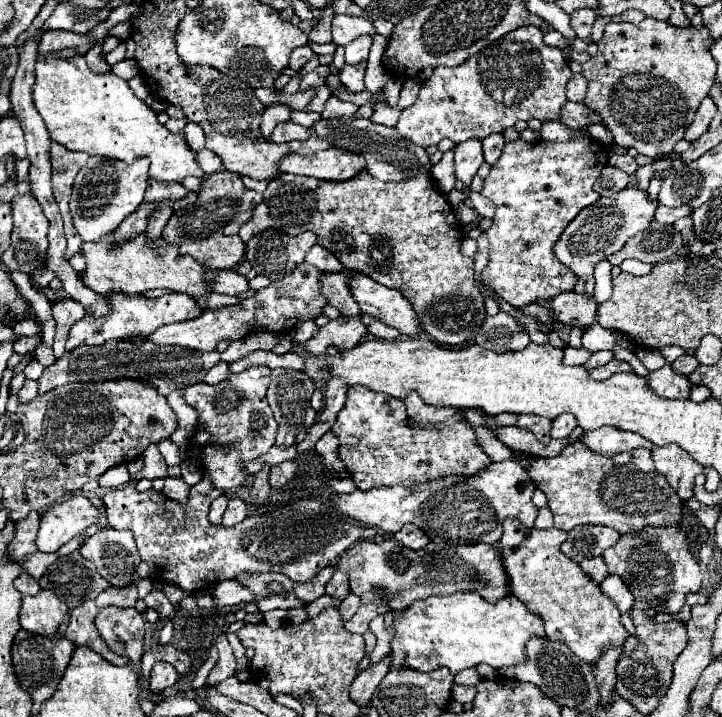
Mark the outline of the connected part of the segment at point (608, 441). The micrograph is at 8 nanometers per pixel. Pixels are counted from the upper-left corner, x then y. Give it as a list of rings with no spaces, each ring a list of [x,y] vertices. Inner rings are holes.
[[[600,427],[596,431],[586,431],[582,435],[582,441],[598,455],[616,455],[624,451],[634,451],[638,447],[644,447],[648,451],[654,449],[654,445],[648,439],[616,427]]]

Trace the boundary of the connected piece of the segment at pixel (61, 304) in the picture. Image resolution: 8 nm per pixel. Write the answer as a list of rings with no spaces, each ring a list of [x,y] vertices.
[[[64,297],[64,299],[58,299],[52,307],[52,315],[54,315],[54,321],[56,321],[56,337],[54,337],[54,355],[56,357],[62,357],[64,355],[64,343],[66,343],[66,335],[70,331],[70,327],[80,321],[86,311],[80,303],[74,303],[74,299],[70,297]]]

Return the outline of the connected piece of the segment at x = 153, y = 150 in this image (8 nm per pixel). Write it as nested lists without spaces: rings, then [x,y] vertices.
[[[64,49],[36,57],[36,81],[32,87],[34,107],[46,123],[50,139],[70,151],[122,159],[126,163],[138,157],[152,159],[150,177],[156,181],[182,181],[188,175],[206,179],[198,167],[194,151],[186,145],[184,135],[170,133],[156,121],[156,113],[140,101],[128,83],[118,75],[94,73],[84,55],[76,49]]]

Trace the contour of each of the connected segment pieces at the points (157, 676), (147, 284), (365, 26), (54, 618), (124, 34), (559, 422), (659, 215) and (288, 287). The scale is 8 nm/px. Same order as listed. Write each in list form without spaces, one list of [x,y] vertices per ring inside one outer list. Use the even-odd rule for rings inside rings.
[[[156,663],[152,673],[150,673],[150,691],[160,693],[168,687],[174,687],[176,681],[178,681],[178,671],[172,665]]]
[[[110,233],[96,243],[82,243],[82,255],[86,257],[82,281],[100,295],[108,295],[110,291],[136,295],[146,293],[148,289],[180,291],[192,297],[204,297],[208,293],[208,281],[200,263],[190,259],[190,255],[178,255],[178,247],[168,245],[162,237],[148,239],[146,233],[142,233],[134,239],[128,239],[126,243],[118,243]]]
[[[336,15],[332,19],[332,37],[336,45],[348,45],[360,35],[376,37],[376,29],[372,21],[364,17],[352,17],[352,15]]]
[[[40,591],[34,597],[22,599],[20,625],[26,631],[40,633],[44,637],[54,637],[66,615],[66,603],[62,603],[52,591]]]
[[[124,22],[115,25],[110,31],[108,31],[108,35],[106,35],[106,37],[115,36],[119,39],[127,39],[130,37],[131,32],[132,24],[130,22]]]
[[[570,413],[558,415],[558,419],[554,419],[554,425],[552,425],[552,437],[554,439],[568,437],[576,427],[578,427],[578,423],[576,423],[574,415],[570,415]]]
[[[658,205],[658,209],[656,209],[656,221],[660,221],[660,223],[674,223],[676,219],[686,217],[686,215],[690,215],[690,213],[692,213],[692,209],[686,207],[686,205],[682,205],[682,207]]]
[[[302,263],[284,279],[274,281],[268,287],[256,291],[254,297],[244,299],[234,307],[222,307],[216,311],[204,309],[200,317],[190,319],[190,321],[162,325],[146,341],[154,341],[156,345],[180,345],[180,347],[208,353],[208,351],[214,351],[216,345],[224,339],[242,339],[258,331],[268,331],[276,335],[290,333],[298,323],[314,321],[316,317],[320,317],[324,307],[328,305],[326,295],[322,295],[322,283],[320,283],[322,275],[324,271],[320,271],[318,267]]]

